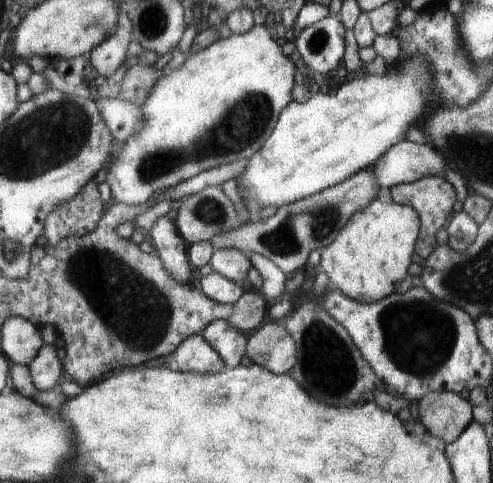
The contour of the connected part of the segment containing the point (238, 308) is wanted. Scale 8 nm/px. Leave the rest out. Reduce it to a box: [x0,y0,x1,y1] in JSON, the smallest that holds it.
[227,290,269,332]

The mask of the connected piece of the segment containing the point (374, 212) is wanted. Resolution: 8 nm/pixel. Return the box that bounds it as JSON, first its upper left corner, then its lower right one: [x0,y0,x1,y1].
[318,198,420,302]

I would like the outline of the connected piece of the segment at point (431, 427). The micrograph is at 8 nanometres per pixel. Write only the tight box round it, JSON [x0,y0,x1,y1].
[419,392,473,443]

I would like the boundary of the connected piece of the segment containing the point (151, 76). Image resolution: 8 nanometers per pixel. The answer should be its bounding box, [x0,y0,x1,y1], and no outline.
[119,64,162,106]

